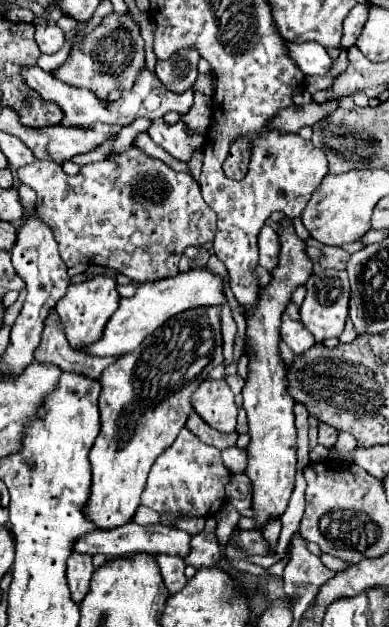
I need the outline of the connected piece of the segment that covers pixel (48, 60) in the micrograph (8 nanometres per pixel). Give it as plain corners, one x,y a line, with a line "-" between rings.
80,22
76,28
72,28
70,32
66,32
65,34
65,43
64,48
60,50
60,52
56,52
56,54
50,54
50,56
46,56
46,54
40,54
40,58
38,58
38,66
42,68
42,70
48,70
48,72
52,72
54,68
58,68
66,58
68,58
68,52
70,52
70,44
72,44
72,38
74,38
74,34
80,30
84,26
84,22

